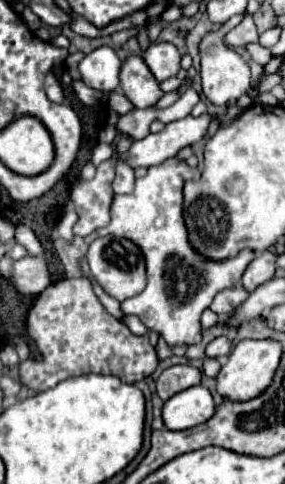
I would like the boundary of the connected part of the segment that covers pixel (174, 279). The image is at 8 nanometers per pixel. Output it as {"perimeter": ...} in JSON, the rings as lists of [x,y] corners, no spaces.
{"perimeter":[[[168,158],[158,166],[150,166],[146,176],[136,178],[132,194],[114,194],[110,204],[110,224],[94,230],[94,238],[108,234],[124,236],[142,250],[148,284],[138,296],[124,300],[121,308],[124,314],[138,316],[142,324],[160,334],[168,346],[198,344],[202,340],[202,312],[212,304],[220,290],[236,288],[246,266],[254,260],[252,250],[242,250],[238,256],[226,260],[210,260],[192,248],[188,240],[188,228],[182,218],[182,188],[186,180],[198,178],[200,172],[196,168],[188,168],[186,162],[176,158]]]}

